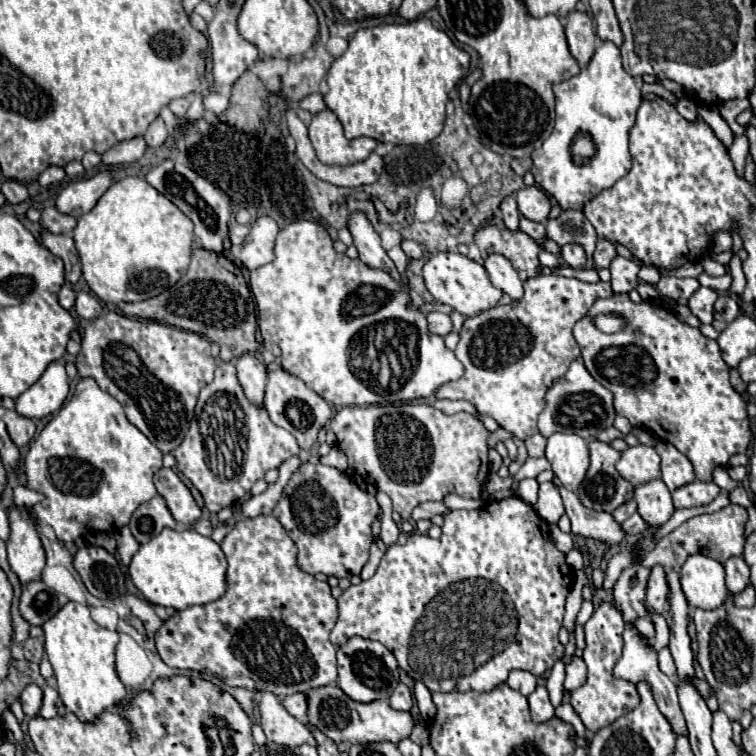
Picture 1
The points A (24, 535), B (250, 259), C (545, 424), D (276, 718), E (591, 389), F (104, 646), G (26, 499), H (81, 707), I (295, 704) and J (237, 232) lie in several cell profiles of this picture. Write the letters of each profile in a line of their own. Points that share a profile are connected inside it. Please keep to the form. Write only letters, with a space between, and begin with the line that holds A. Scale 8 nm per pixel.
A
B
C E
D
F H
G
I
J

